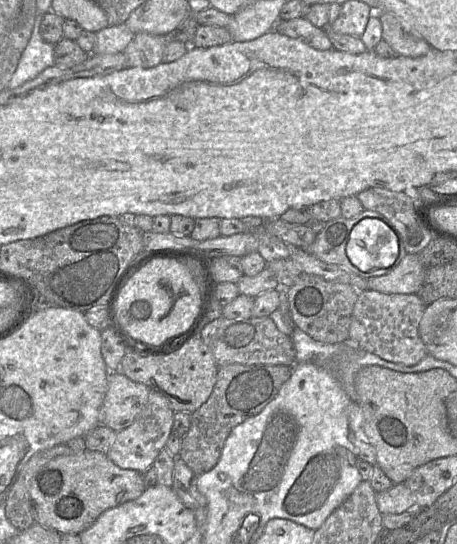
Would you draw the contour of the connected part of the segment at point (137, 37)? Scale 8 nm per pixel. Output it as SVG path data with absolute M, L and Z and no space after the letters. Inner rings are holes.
M146 32L135 34L123 51L127 58L127 68L152 68L162 63L164 49L169 40L169 36Z

